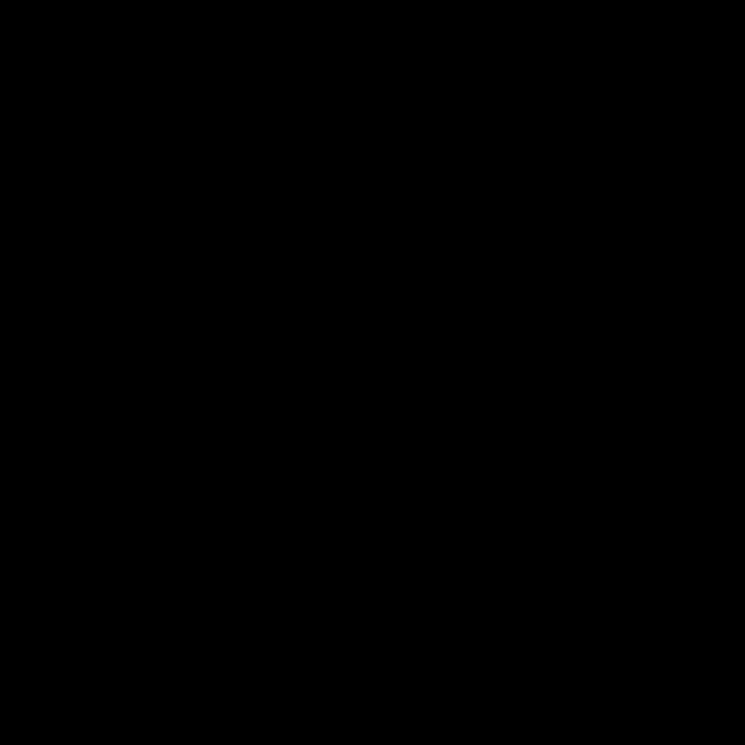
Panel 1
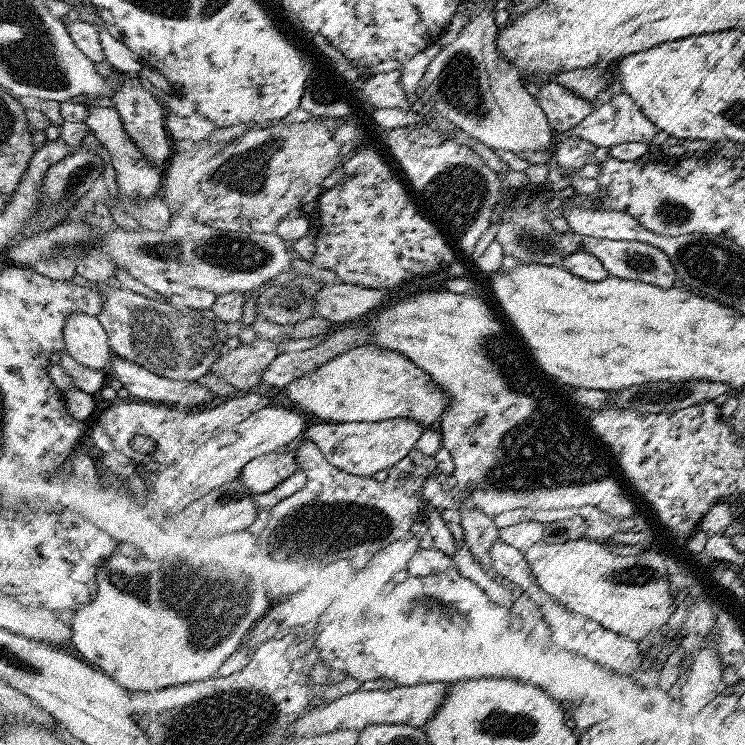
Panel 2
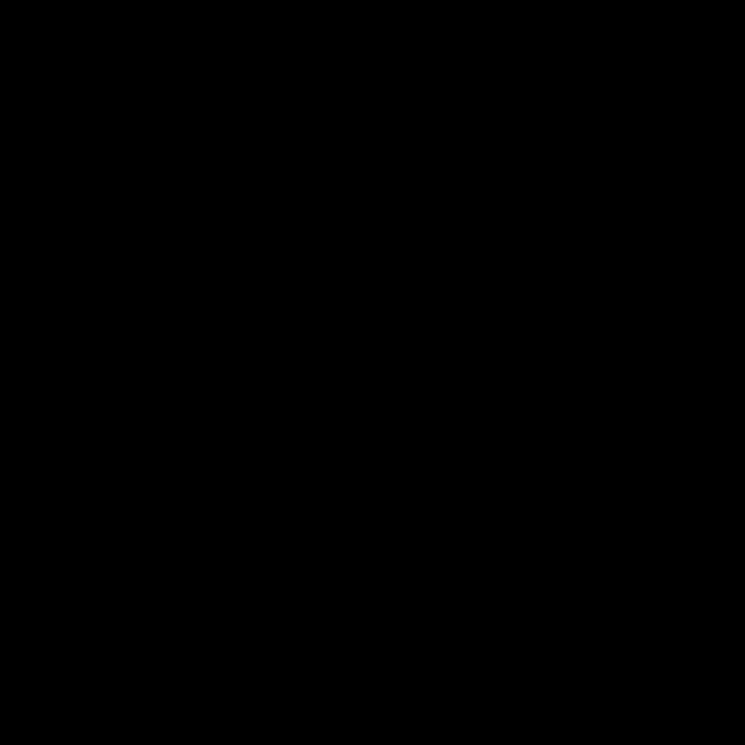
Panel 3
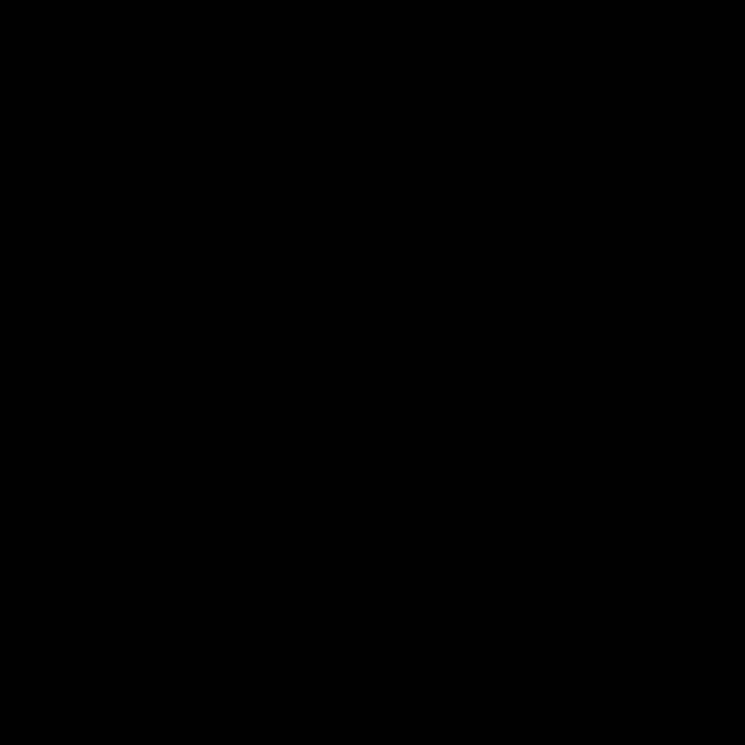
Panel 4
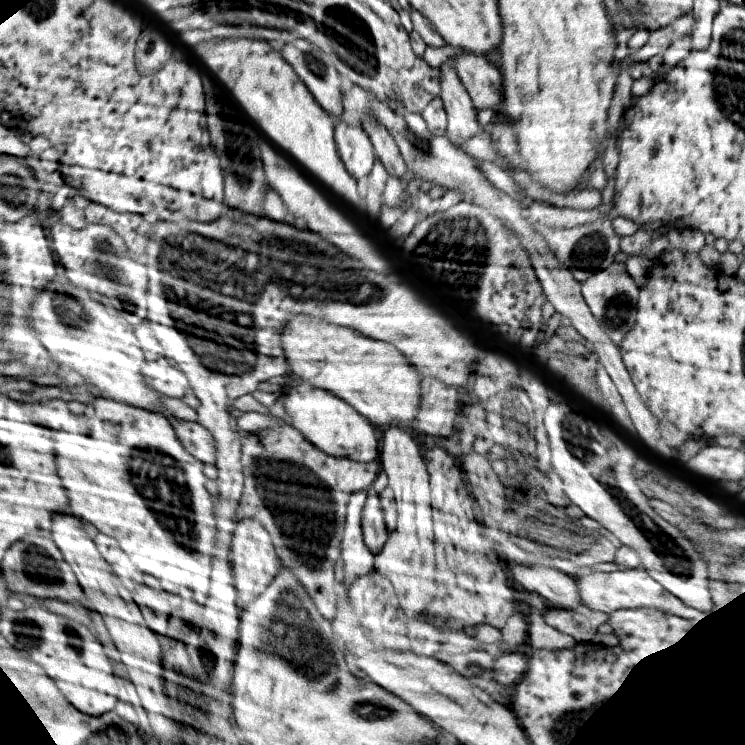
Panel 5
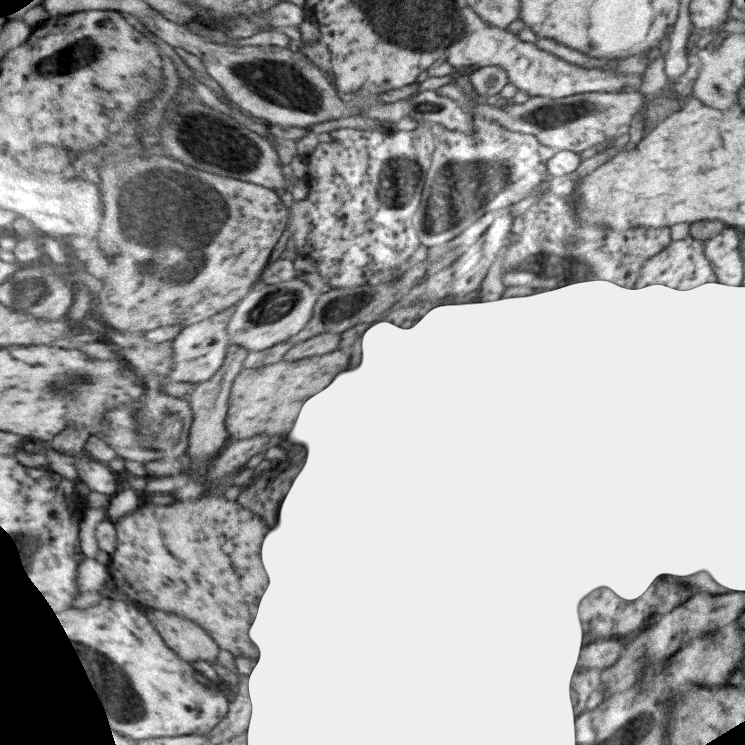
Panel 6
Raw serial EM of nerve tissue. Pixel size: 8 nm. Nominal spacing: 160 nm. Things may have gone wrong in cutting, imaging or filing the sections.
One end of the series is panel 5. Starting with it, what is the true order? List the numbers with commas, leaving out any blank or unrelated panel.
5, 2, 6

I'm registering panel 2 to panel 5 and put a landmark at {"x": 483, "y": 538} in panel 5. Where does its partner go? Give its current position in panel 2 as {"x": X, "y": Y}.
{"x": 185, "y": 399}

